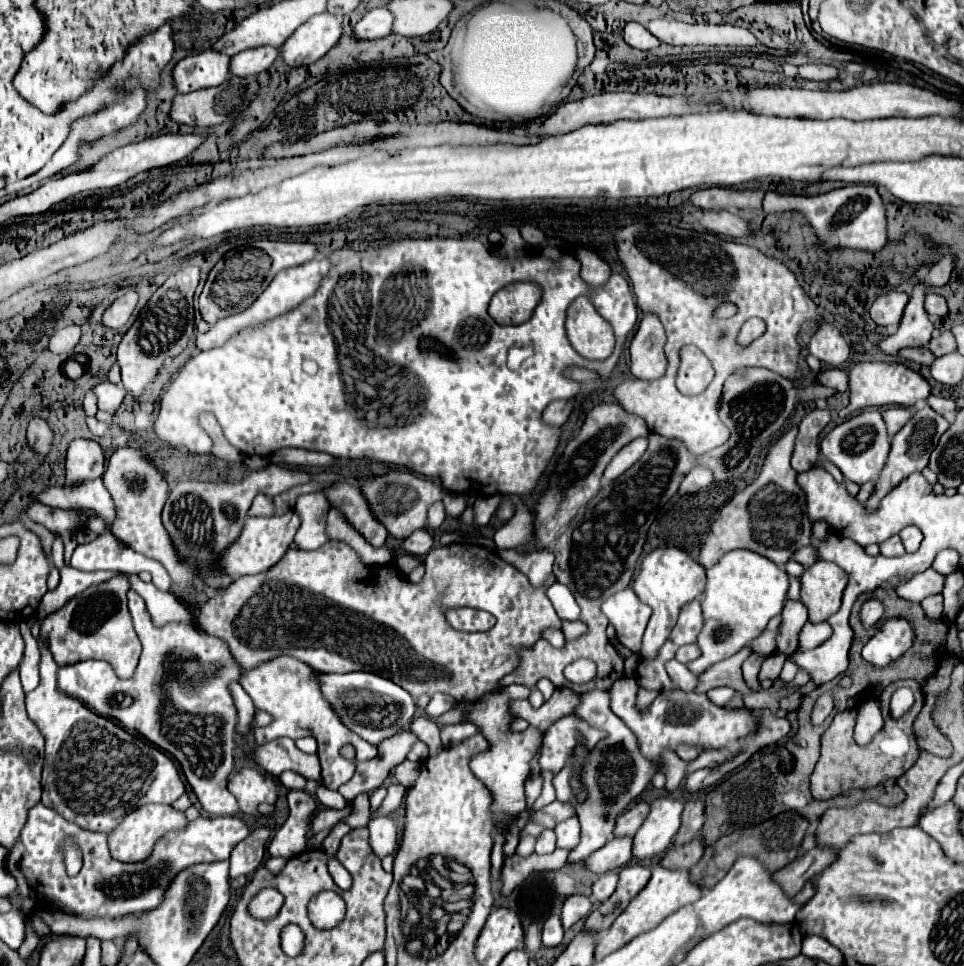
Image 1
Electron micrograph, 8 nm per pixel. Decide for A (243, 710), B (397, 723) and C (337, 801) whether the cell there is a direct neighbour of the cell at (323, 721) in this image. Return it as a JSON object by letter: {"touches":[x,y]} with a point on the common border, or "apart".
{"A":{"touches":[247,694]},"B":{"touches":[340,716]},"C":{"touches":[328,788]}}

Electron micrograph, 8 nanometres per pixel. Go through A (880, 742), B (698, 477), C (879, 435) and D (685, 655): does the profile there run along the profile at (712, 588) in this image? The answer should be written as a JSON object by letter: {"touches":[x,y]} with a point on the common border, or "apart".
{"A":"apart","B":"apart","C":"apart","D":{"touches":[698,656]}}

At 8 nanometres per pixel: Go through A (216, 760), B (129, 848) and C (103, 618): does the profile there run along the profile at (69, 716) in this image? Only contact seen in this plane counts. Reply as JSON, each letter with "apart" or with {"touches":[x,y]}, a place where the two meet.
{"A":{"touches":[79,699]},"B":{"touches":[134,810]},"C":{"touches":[49,650]}}

